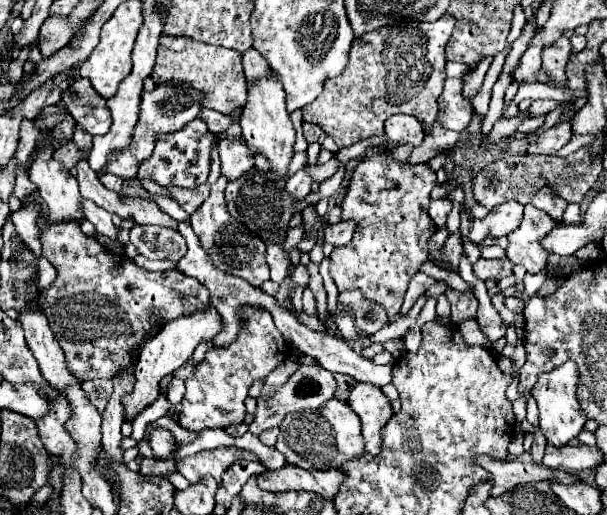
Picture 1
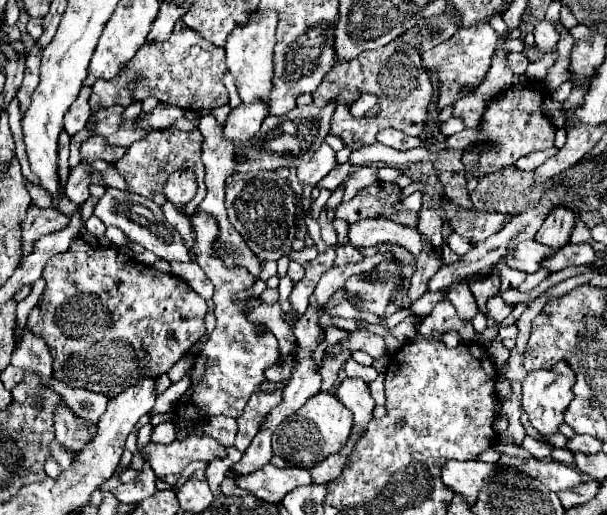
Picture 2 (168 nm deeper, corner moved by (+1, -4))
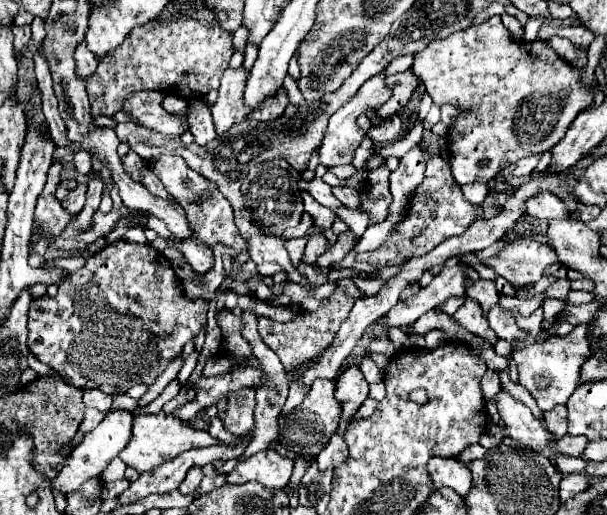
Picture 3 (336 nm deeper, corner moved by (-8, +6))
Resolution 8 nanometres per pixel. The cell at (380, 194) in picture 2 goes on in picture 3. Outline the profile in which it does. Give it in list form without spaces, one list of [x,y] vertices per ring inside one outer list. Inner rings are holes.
[[[315,178],[313,182],[305,182],[305,180],[303,180],[303,182],[299,182],[299,188],[301,188],[301,190],[307,190],[319,204],[331,208],[333,212],[339,210],[339,208],[343,208],[343,204],[333,196],[331,186],[325,184],[321,178]]]

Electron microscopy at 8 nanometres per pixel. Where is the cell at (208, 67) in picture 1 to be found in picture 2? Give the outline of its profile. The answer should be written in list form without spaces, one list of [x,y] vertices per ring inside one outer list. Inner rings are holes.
[[[182,20],[176,22],[174,32],[168,40],[158,44],[144,44],[130,64],[122,68],[114,80],[96,80],[92,86],[90,108],[98,112],[98,108],[108,108],[114,104],[128,106],[134,100],[142,102],[148,96],[158,98],[162,104],[174,104],[184,110],[200,110],[200,108],[218,108],[228,102],[228,92],[222,84],[222,76],[226,72],[226,54],[224,48],[202,40],[198,32],[190,32]],[[134,80],[134,92],[130,92],[128,82]],[[200,106],[200,108],[198,108]]]

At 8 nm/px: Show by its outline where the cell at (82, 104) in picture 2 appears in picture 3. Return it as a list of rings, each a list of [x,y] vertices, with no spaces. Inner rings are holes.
[[[81,42],[81,44],[75,48],[75,62],[77,62],[77,78],[81,78],[81,80],[85,80],[85,82],[87,82],[89,76],[95,74],[97,64],[99,64],[97,58],[87,50],[87,44],[85,44],[85,42]]]

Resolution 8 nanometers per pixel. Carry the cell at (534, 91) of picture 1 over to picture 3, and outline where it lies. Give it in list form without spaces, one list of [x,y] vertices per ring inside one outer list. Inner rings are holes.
[[[393,116],[389,122],[383,122],[379,126],[371,126],[367,134],[373,138],[373,142],[381,142],[381,144],[397,142],[405,136],[405,124],[399,116]]]

